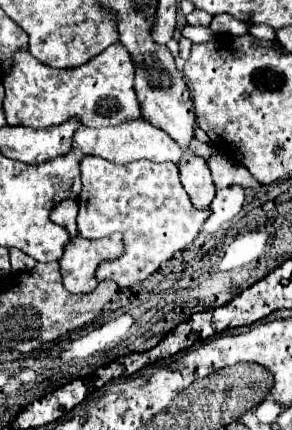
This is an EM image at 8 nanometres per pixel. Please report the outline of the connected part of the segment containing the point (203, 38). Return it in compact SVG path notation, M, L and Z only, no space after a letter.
M185 26L181 34L195 44L205 44L213 40L213 32L209 28L199 28L199 26Z

